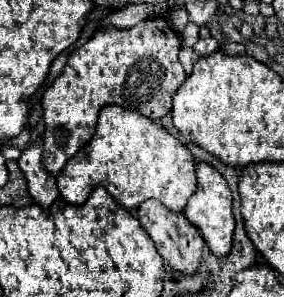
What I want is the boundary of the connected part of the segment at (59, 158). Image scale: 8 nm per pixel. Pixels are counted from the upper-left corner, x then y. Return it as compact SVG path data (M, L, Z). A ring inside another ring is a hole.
M161 18L143 20L141 24L119 30L97 30L81 48L67 58L63 72L43 92L41 106L45 118L43 156L45 168L57 176L65 162L89 142L93 136L99 108L105 104L119 104L123 108L139 110L147 118L159 122L171 112L171 96L183 84L185 70L177 58L181 38Z

